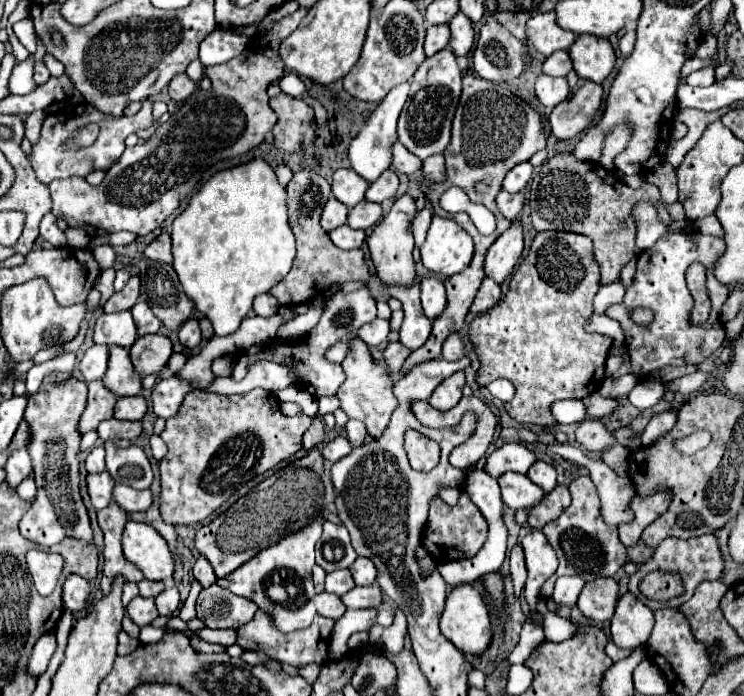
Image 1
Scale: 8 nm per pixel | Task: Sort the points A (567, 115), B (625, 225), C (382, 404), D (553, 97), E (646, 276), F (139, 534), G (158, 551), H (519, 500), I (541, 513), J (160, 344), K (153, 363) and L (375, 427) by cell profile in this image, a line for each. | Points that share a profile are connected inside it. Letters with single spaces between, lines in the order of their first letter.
A
B
C L
D
E
F G
H
I
J K

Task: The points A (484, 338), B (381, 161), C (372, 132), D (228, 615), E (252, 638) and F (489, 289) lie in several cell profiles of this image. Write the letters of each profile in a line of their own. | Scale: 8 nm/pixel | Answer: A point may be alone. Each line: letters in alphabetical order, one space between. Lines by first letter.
A
B C
D
E
F

